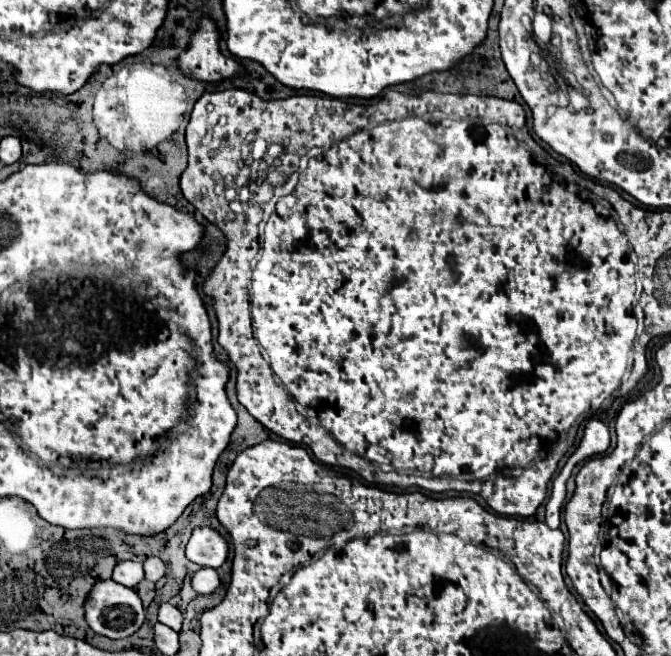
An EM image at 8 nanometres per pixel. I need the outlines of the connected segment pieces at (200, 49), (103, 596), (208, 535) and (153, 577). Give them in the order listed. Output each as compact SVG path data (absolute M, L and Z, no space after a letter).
M210 19L200 21L200 29L192 35L190 47L180 55L178 63L182 73L192 79L216 83L242 73L242 67L234 59L226 59L218 49L218 29Z
M112 579L110 581L98 581L94 585L84 609L86 609L86 621L88 621L90 629L94 633L110 637L110 639L126 639L126 637L134 635L142 627L144 617L146 617L142 601L136 595L136 591L116 583Z
M196 527L186 547L192 563L218 569L228 559L228 541L212 527Z
M148 557L148 559L144 561L144 571L146 571L146 579L156 583L158 579L164 577L166 567L164 567L164 563L162 563L158 557Z

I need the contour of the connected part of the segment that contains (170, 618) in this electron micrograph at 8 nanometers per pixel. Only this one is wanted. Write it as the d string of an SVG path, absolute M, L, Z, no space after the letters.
M170 603L160 605L160 611L158 611L158 621L160 623L168 625L174 631L180 631L182 629L182 619L184 619L182 613L174 605L170 605Z

